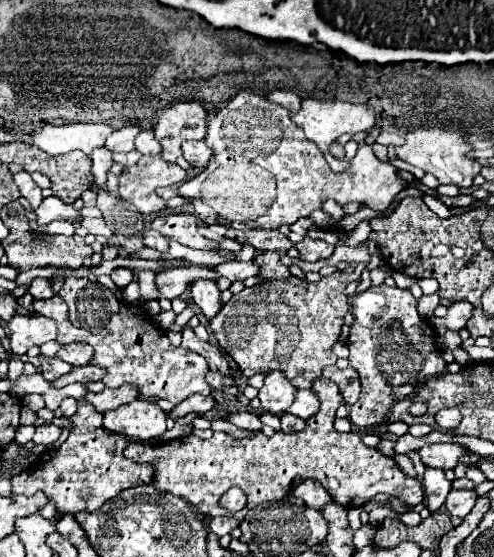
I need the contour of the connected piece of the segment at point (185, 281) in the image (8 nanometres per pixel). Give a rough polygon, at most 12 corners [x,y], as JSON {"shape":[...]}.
{"shape":[[209,266],[171,268],[157,274],[163,298],[181,296],[195,280],[219,280]]}

